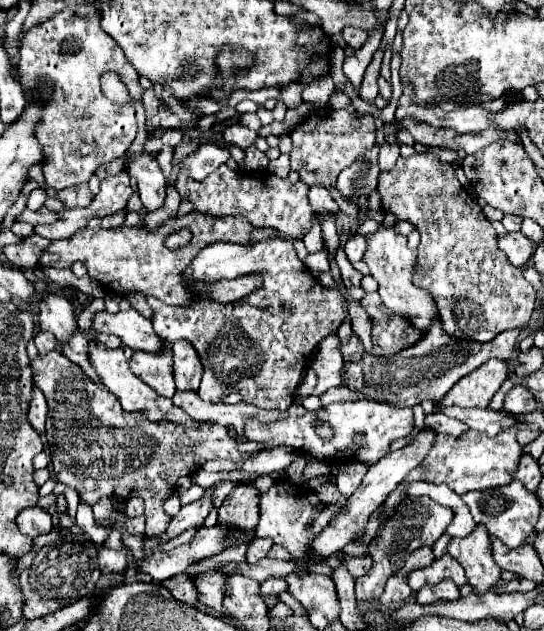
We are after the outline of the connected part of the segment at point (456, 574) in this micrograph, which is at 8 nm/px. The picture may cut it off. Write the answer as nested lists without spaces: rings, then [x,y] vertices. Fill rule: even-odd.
[[[448,553],[440,559],[436,559],[432,565],[416,569],[406,575],[406,581],[414,593],[420,591],[424,585],[436,585],[442,579],[452,579],[458,587],[462,587],[466,583],[466,575],[462,571],[462,565]]]

